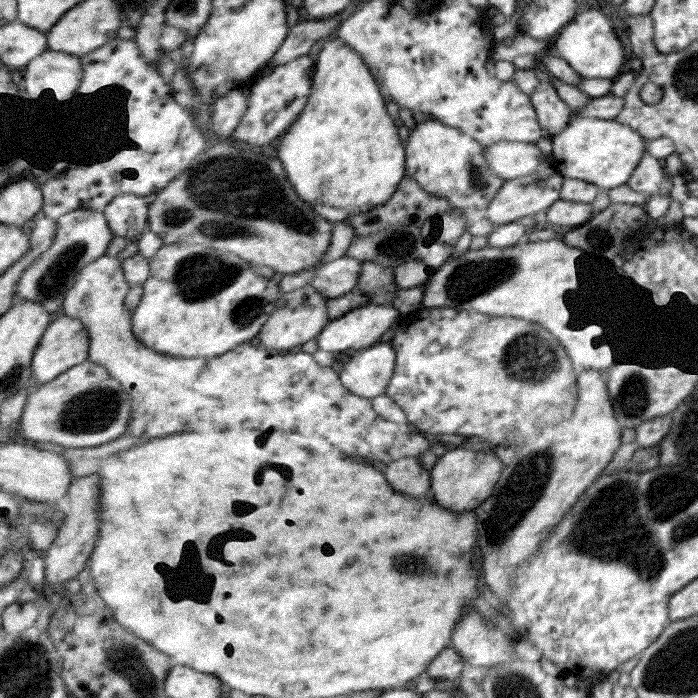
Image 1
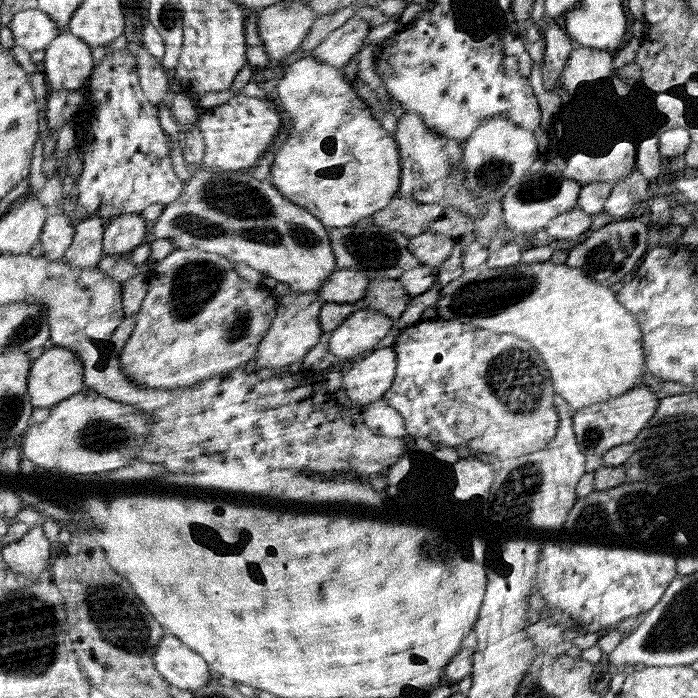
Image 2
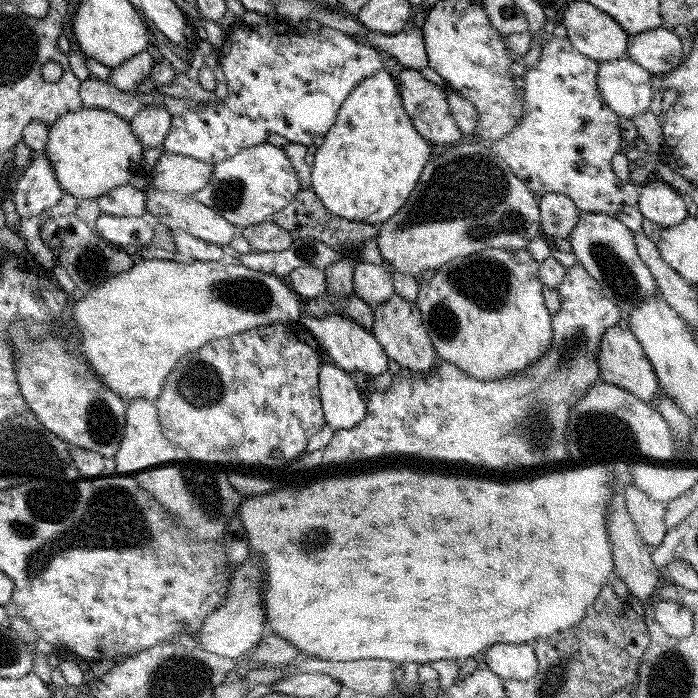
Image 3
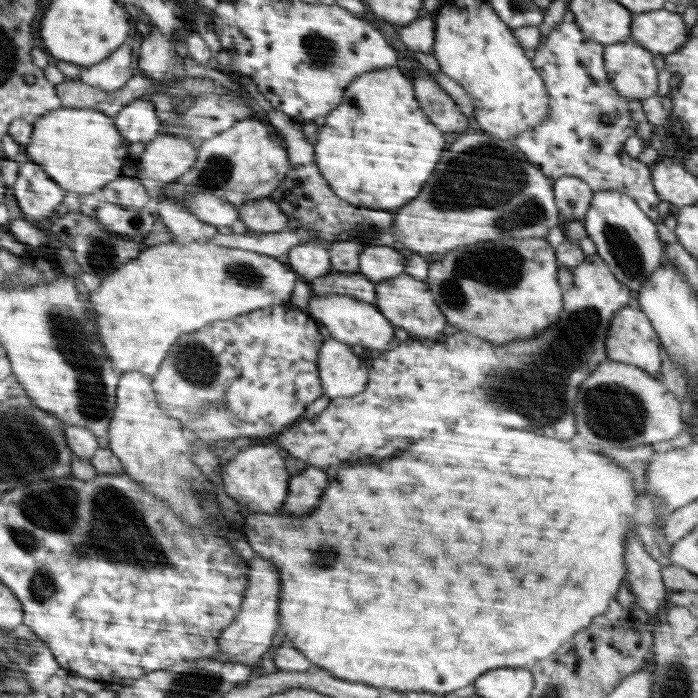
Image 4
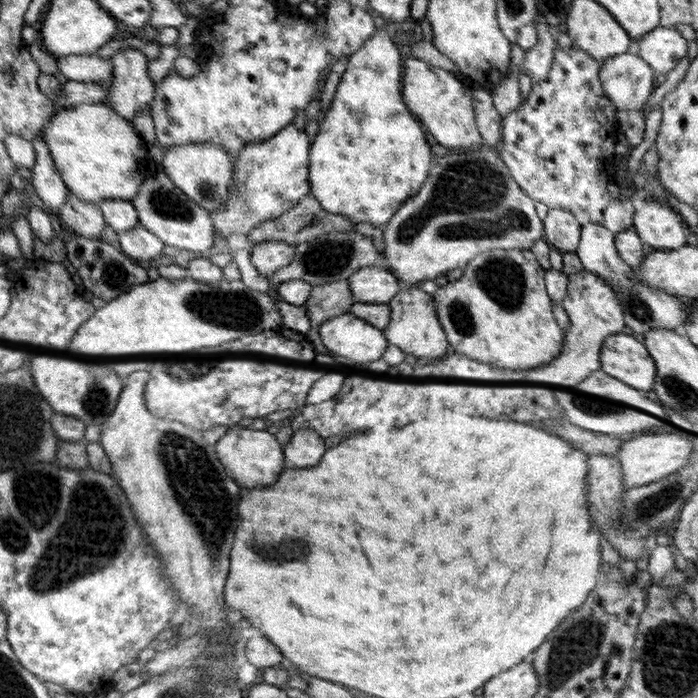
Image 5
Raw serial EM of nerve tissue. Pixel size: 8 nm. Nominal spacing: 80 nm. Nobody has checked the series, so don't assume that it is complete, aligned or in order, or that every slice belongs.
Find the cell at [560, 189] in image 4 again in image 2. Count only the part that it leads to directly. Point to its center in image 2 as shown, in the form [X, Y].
[124, 234]

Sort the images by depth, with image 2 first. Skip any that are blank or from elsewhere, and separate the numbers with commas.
2, 5, 1, 3, 4

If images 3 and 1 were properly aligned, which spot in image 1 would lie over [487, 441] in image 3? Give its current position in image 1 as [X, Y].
[206, 406]

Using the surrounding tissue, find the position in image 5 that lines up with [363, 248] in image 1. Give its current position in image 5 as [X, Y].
[353, 255]

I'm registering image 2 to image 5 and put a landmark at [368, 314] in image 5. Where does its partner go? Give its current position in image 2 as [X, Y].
[343, 311]

